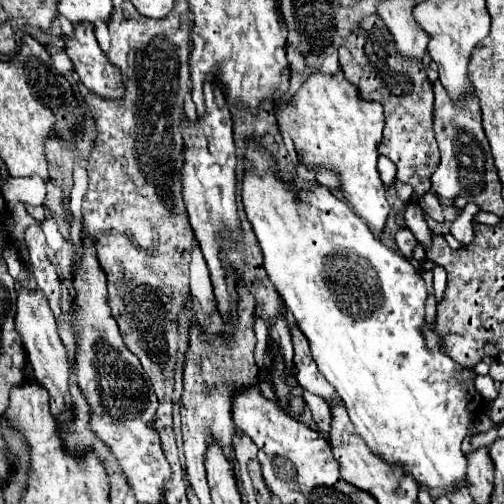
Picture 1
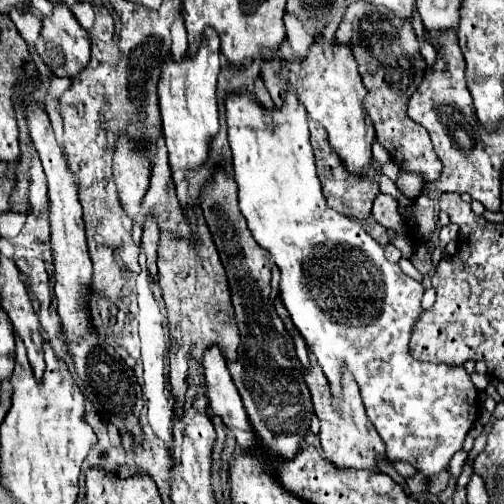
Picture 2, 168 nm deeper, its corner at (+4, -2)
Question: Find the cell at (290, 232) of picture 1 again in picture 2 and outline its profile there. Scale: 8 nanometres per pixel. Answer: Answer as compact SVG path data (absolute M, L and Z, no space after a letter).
M232 95L226 99L226 123L240 211L256 243L266 249L278 265L280 299L308 349L324 369L332 395L342 395L342 367L346 367L360 387L368 419L386 443L388 459L392 463L406 461L428 479L436 477L448 469L450 457L462 449L468 431L478 419L478 389L464 367L416 361L410 355L410 325L414 325L422 311L422 283L404 275L398 263L388 261L384 249L356 219L328 207L316 175L308 115L304 115L304 107L296 103L296 95L288 95L288 103L274 111L266 111L248 97Z

